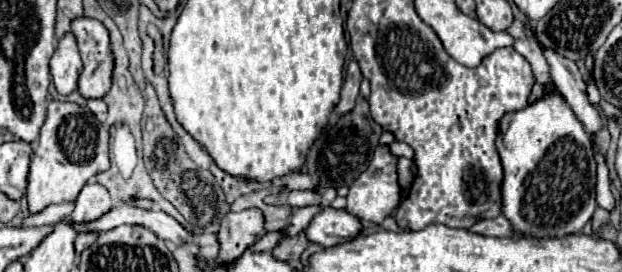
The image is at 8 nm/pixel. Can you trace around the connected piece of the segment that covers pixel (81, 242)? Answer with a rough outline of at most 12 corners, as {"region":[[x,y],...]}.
{"region":[[80,232],[76,238],[76,256],[88,248],[98,232]]}

